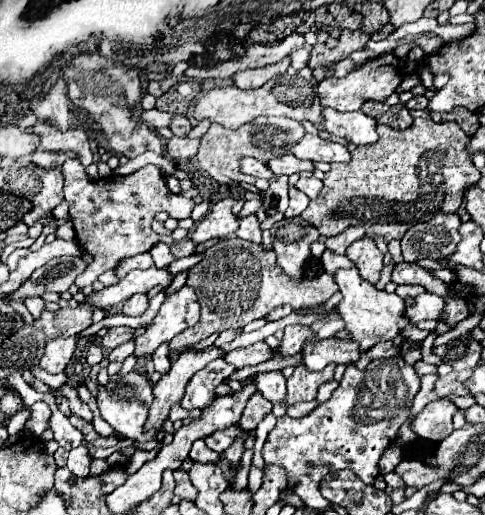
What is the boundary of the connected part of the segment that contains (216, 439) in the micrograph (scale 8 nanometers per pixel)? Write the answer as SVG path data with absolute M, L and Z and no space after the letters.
M231 426L231 428L223 430L223 432L215 432L215 434L207 436L205 442L207 442L207 446L209 446L211 450L215 450L215 452L225 452L225 450L233 444L233 440L235 440L237 436L247 438L247 432L239 430L237 426Z

